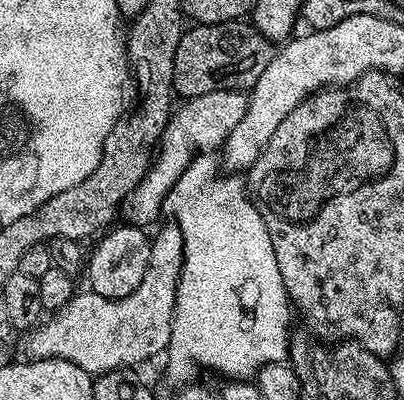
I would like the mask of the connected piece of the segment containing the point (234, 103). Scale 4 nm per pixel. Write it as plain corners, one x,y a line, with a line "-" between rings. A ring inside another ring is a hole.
241,89
232,91
216,91
200,95
194,99
184,100
181,108
174,110
169,116
169,124
161,134
160,144
155,152
155,158
149,164
148,171
137,180
134,188
124,199
124,211
128,222
133,225
146,225
157,219
165,198
176,188
185,170
193,162
195,156
202,150
201,147
208,141
209,135
216,131
229,132
239,121
243,121
243,113
249,104
246,92
-
129,206
129,208
127,208
-
126,210
126,211
125,211

